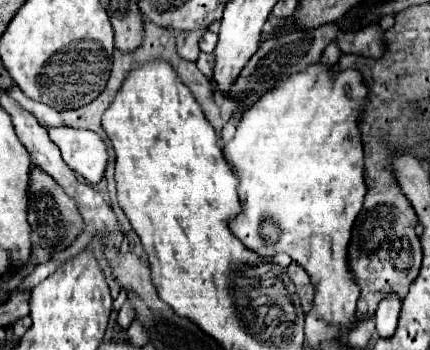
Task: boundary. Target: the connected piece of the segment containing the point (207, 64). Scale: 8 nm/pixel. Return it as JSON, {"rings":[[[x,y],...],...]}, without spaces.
{"rings":[[[201,52],[201,54],[199,54],[199,60],[195,62],[197,68],[199,68],[207,78],[213,76],[213,60],[215,60],[213,54],[205,54],[205,52]]]}

